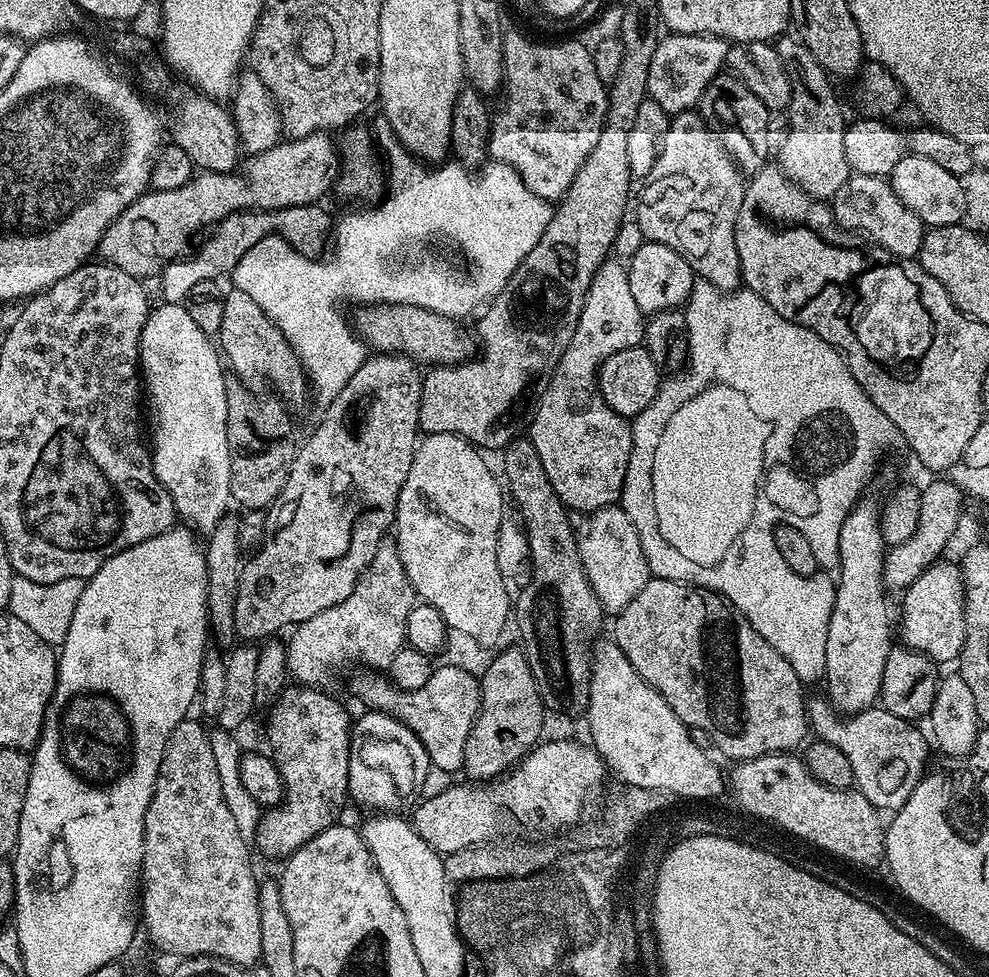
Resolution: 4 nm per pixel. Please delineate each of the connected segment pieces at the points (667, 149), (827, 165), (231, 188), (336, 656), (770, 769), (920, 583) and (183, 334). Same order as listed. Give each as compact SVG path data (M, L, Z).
M696 110L678 112L669 119L664 139L660 141L660 153L652 167L653 173L664 172L664 176L650 181L641 190L640 201L634 204L634 212L636 208L636 224L644 238L670 238L672 249L686 258L699 279L710 282L720 292L734 292L742 284L736 223L738 210L742 210L746 180L733 156L725 148L723 139L719 135L715 136L710 129L708 120Z
M781 35L774 47L778 58L784 61L784 69L788 72L792 87L786 109L788 133L780 144L778 167L813 200L831 201L833 194L853 175L852 167L846 162L846 119L840 109L840 100L832 89L833 77L795 35Z
M315 132L309 136L285 139L274 145L272 149L263 150L262 153L256 155L249 155L243 161L244 173L241 176L236 176L235 171L201 171L199 174L193 175L184 185L178 186L177 189L145 192L130 206L126 206L126 210L122 210L120 217L106 229L98 247L99 255L104 255L101 257L107 263L131 276L145 278L144 276L153 275L155 277L169 263L181 259L189 251L188 243L196 235L199 237L205 230L211 229L213 225L234 211L249 208L296 207L323 201L323 196L327 194L328 188L330 192L338 175L338 148L330 137L331 135Z
M381 543L360 581L350 590L342 602L314 614L306 622L291 629L292 637L286 640L288 649L288 671L293 681L304 686L320 686L335 670L336 664L353 660L356 666L367 666L372 670L386 670L394 662L394 654L406 644L406 617L418 597L406 578L406 570L400 561L395 543Z
M771 752L753 760L741 760L730 772L730 796L737 800L749 817L777 824L792 836L841 856L860 868L872 868L884 860L885 821L869 800L855 787L834 789L816 780L805 761L796 754Z
M959 563L931 564L910 587L903 589L904 605L898 616L898 636L905 645L929 656L937 665L959 657L966 636L964 621L964 579Z
M158 303L149 311L140 335L140 366L142 388L146 393L146 420L152 423L150 455L152 469L170 494L177 517L197 533L209 534L229 511L230 462L232 451L228 445L228 385L224 380L225 365L213 337L205 334L194 318L190 318L183 303Z

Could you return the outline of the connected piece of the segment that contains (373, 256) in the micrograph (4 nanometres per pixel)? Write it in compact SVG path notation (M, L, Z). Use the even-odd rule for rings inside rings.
M382 118L377 119L376 128L374 127L374 140L378 145L379 151L386 157L387 167L390 169L390 175L386 180L386 195L379 202L373 203L371 206L360 206L357 212L348 212L341 220L337 219L334 224L334 244L336 240L336 249L333 250L332 256L325 255L323 258L312 259L299 253L283 239L281 236L272 235L265 236L256 246L252 246L247 250L245 256L238 262L237 266L230 273L231 283L245 294L250 294L255 302L265 311L277 324L278 330L285 335L289 342L289 346L296 352L300 364L307 373L307 383L314 389L316 387L316 400L320 406L327 406L334 397L342 390L342 386L346 386L346 382L350 382L350 378L354 374L354 370L358 370L358 366L362 366L364 361L370 355L370 349L363 339L354 331L353 325L339 312L340 304L344 304L349 300L355 306L375 306L377 304L409 304L410 306L418 306L425 308L431 312L437 312L443 316L453 318L464 318L464 315L475 306L479 300L487 301L504 289L508 279L514 274L517 266L526 258L526 254L530 254L530 250L534 250L534 246L538 246L538 238L542 238L542 230L546 230L546 226L552 221L554 211L553 205L547 200L538 198L538 194L534 194L524 185L522 178L517 174L509 164L503 164L497 160L485 163L479 170L469 170L459 162L440 162L435 166L429 166L427 163L421 162L413 153L405 150L400 139L392 133L392 127ZM432 236L445 236L452 244L457 244L464 251L466 259L472 263L472 269L469 272L463 272L460 268L455 268L452 264L447 264L444 260L439 260L434 253L428 249L428 243L431 242Z

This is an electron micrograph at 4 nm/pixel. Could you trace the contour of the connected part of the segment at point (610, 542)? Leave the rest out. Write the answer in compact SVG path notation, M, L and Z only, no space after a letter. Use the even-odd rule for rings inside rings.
M620 506L600 508L587 517L588 529L579 537L580 558L590 586L605 613L618 614L630 606L634 594L646 586L650 578L646 554L638 538L634 523Z

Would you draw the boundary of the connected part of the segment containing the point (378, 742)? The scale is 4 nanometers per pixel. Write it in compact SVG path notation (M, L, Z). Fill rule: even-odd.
M371 710L365 711L363 713L365 716L361 718L360 721L353 723L350 728L350 739L348 742L348 794L351 803L361 804L364 808L372 808L368 810L375 810L380 814L396 814L401 810L400 808L407 809L409 805L413 803L412 796L419 797L421 795L422 789L429 783L430 777L428 774L428 755L426 750L422 746L420 739L414 734L414 730L410 730L406 725L403 724L398 718L394 718L389 712L373 712Z

